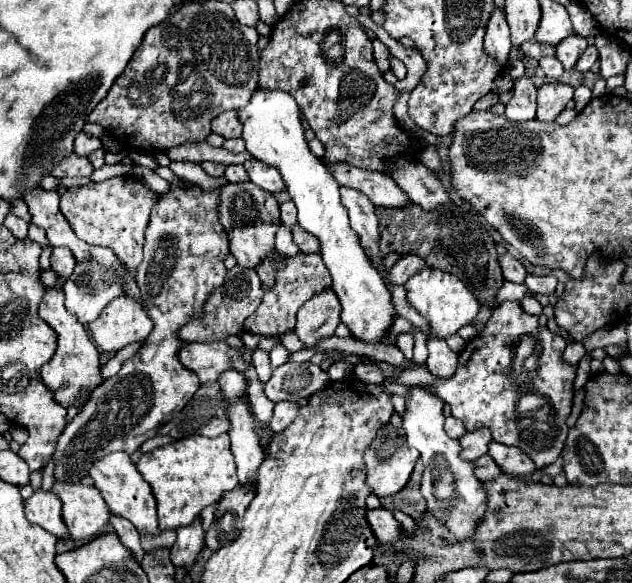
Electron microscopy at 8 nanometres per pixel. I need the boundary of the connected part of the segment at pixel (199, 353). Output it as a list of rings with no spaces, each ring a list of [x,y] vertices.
[[[191,342],[183,344],[177,358],[187,368],[197,372],[201,382],[217,380],[219,372],[227,368],[237,368],[243,372],[251,360],[251,350],[241,358],[237,350],[229,348],[225,342]]]

